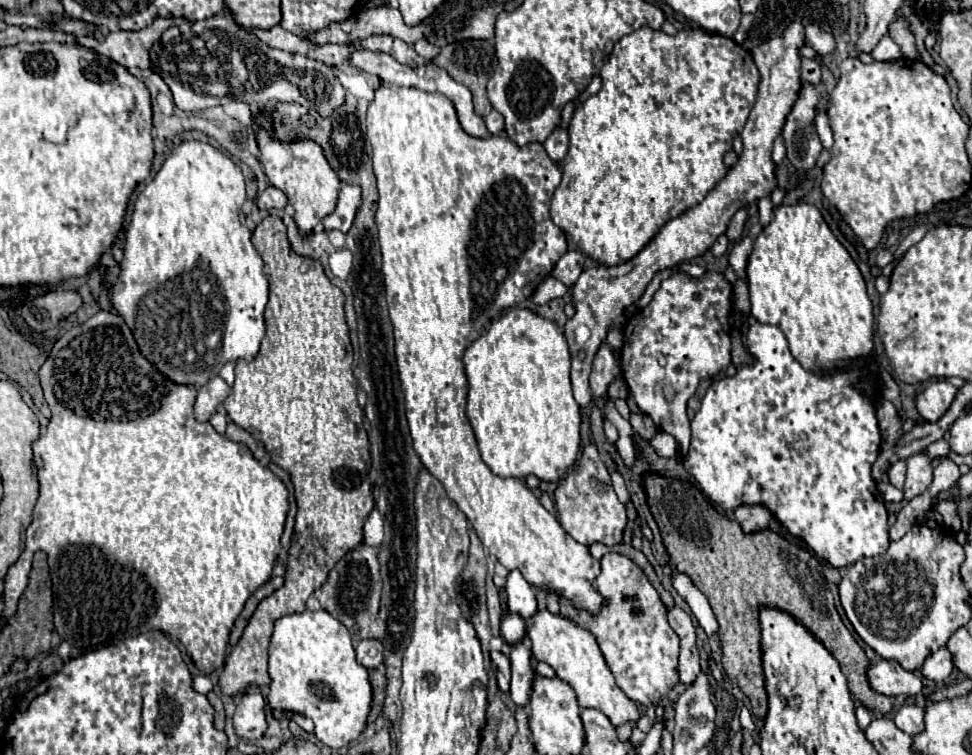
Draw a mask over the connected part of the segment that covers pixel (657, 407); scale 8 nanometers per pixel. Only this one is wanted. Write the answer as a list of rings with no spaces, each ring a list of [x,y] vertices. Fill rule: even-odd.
[[[709,270],[701,278],[691,278],[691,276],[679,272],[677,276],[671,276],[661,282],[661,288],[655,292],[651,304],[645,310],[641,310],[639,314],[635,314],[633,322],[627,324],[623,330],[623,340],[625,340],[625,346],[621,350],[623,378],[635,398],[637,406],[641,408],[641,412],[651,416],[659,430],[671,434],[677,440],[679,460],[683,460],[683,456],[687,454],[689,438],[691,438],[689,418],[687,418],[687,400],[695,394],[695,390],[703,378],[715,376],[715,374],[727,370],[727,366],[731,364],[731,354],[729,354],[731,338],[729,338],[729,324],[727,324],[727,316],[729,316],[727,304],[733,304],[731,296],[733,296],[733,286],[719,272]],[[657,354],[665,356],[665,366],[661,366],[657,362]],[[667,384],[673,386],[677,392],[673,402],[665,402],[665,398],[663,398],[663,388]]]

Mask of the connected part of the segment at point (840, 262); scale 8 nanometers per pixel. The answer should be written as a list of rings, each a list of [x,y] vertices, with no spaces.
[[[777,206],[771,222],[755,238],[745,272],[751,292],[751,316],[763,324],[779,326],[789,342],[791,354],[803,368],[827,372],[847,366],[851,358],[873,354],[873,306],[867,296],[866,283],[849,252],[829,230],[817,206]]]

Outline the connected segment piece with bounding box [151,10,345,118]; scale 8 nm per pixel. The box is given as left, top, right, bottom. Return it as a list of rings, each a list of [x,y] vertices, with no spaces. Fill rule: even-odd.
[[[225,10],[217,16],[211,16],[201,22],[193,22],[187,30],[181,30],[179,40],[173,42],[155,42],[151,48],[151,64],[153,70],[165,80],[165,84],[171,88],[177,108],[185,112],[199,112],[209,106],[217,106],[221,98],[241,100],[251,106],[251,110],[261,110],[267,102],[295,102],[305,106],[309,112],[317,112],[319,116],[333,116],[335,110],[339,110],[345,104],[345,90],[341,82],[335,76],[335,70],[323,62],[317,62],[313,58],[291,54],[283,50],[269,48],[267,44],[259,42],[255,34],[241,30],[233,20],[231,14]]]

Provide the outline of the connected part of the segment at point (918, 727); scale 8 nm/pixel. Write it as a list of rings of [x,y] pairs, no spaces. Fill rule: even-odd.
[[[905,704],[893,718],[893,722],[899,726],[899,730],[903,730],[909,736],[921,734],[925,730],[925,722],[923,722],[923,708],[919,708],[917,704]]]

